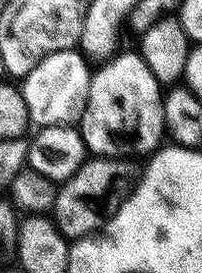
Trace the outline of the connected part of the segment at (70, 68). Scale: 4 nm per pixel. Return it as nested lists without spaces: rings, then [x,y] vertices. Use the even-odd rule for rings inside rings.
[[[78,49],[62,50],[45,56],[21,79],[21,89],[28,119],[36,127],[75,126],[85,112],[89,100],[89,84],[92,69],[87,68],[88,61]]]

